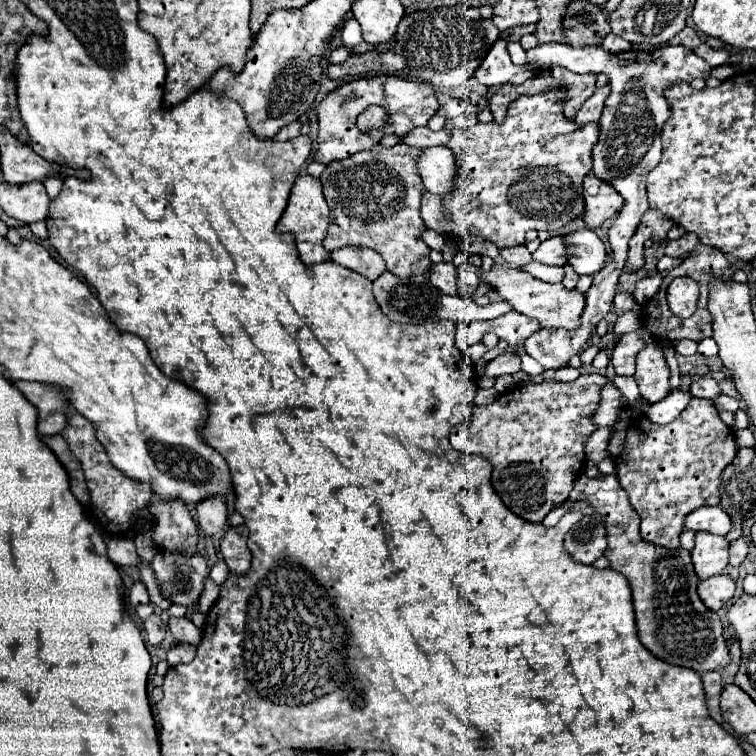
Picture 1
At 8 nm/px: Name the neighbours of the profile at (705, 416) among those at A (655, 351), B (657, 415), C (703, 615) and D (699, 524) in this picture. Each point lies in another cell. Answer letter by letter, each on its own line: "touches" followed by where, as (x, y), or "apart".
A: touches (635, 409)
B: touches (667, 422)
C: touches (639, 518)
D: touches (697, 508)

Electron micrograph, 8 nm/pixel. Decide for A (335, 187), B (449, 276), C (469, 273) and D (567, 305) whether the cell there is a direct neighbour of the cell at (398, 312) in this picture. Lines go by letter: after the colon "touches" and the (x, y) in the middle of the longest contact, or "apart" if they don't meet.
A: touches (399, 276)
B: touches (441, 291)
C: touches (464, 295)
D: touches (508, 303)

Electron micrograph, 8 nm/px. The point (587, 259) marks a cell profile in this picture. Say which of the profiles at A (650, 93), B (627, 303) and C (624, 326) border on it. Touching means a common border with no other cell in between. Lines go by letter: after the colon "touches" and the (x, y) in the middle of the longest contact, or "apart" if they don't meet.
A: touches (604, 263)
B: apart
C: apart

